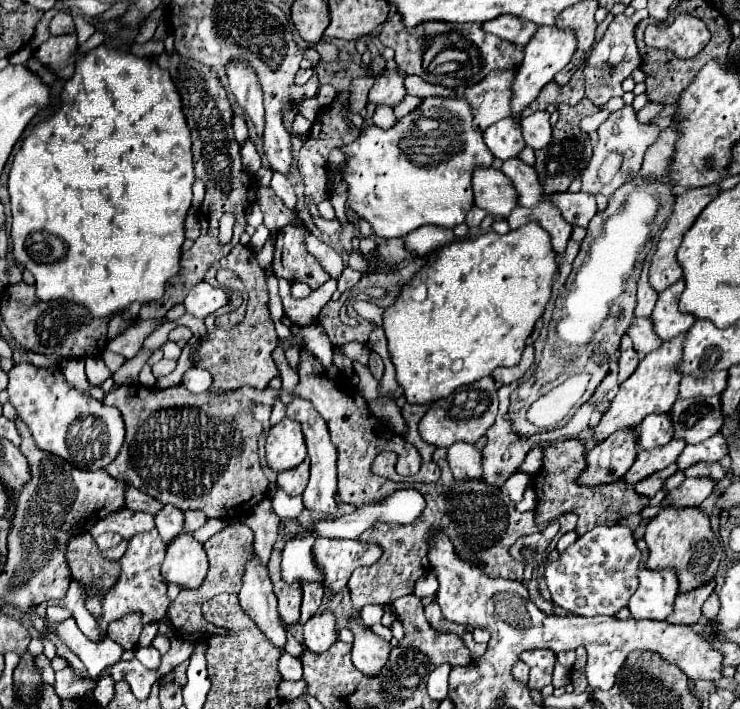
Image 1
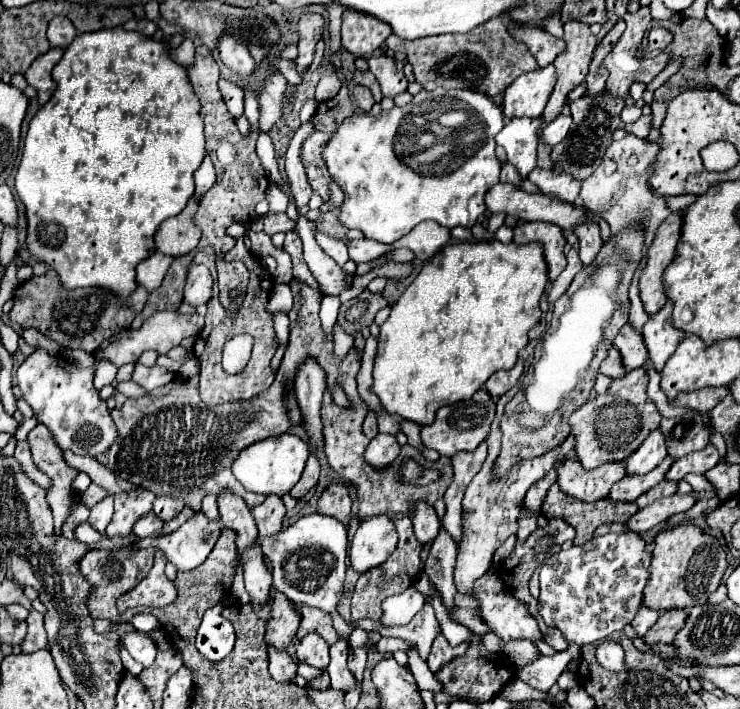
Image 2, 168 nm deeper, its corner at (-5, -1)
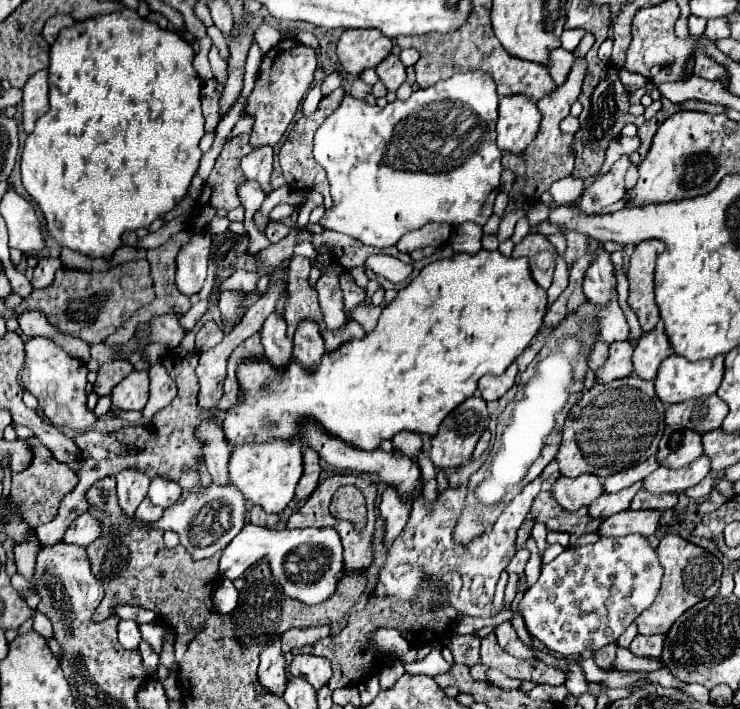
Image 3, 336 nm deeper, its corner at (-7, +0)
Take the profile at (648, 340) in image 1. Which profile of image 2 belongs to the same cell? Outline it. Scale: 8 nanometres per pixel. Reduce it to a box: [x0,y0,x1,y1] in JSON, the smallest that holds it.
[614,323,648,371]

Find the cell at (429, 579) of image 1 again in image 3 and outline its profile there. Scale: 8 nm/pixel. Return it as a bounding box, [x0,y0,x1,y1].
[282,626,330,654]

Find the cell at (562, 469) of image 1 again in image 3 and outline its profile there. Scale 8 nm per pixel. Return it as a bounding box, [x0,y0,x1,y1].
[532,492,602,544]

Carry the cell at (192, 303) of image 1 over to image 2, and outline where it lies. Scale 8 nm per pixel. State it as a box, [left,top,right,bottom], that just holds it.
[184,263,214,307]

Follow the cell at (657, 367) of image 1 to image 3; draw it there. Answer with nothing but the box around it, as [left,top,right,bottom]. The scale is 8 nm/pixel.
[554,376,664,478]

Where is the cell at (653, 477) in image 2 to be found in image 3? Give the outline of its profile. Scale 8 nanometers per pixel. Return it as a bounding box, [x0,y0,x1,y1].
[588,482,642,518]

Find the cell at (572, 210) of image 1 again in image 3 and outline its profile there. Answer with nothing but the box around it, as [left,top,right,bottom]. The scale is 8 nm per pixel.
[584,240,630,344]

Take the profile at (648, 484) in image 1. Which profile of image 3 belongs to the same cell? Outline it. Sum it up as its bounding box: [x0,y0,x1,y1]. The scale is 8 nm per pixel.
[630,490,678,510]

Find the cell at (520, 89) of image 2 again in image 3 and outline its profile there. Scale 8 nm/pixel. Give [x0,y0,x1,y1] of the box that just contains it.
[498,96,540,156]

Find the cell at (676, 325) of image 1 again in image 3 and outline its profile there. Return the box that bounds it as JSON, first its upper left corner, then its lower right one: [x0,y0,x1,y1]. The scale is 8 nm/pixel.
[632,328,672,380]

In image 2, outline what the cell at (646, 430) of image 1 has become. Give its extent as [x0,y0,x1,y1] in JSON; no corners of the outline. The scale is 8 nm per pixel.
[626,429,666,475]

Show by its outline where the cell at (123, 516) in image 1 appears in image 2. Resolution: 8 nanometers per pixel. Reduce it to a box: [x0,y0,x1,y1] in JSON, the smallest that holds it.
[106,491,154,535]

